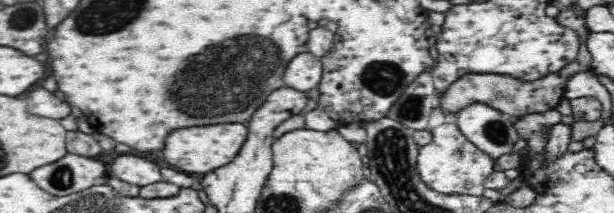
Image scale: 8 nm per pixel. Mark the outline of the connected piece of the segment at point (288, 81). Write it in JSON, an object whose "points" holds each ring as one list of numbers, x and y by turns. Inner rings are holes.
{"points":[[311,52,298,53,284,70,284,85,309,92,321,83,323,61]]}

